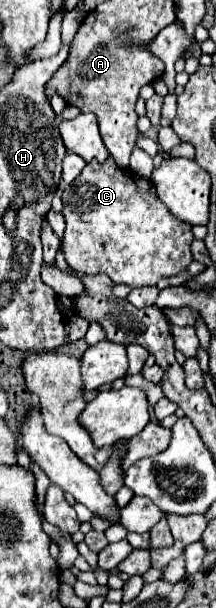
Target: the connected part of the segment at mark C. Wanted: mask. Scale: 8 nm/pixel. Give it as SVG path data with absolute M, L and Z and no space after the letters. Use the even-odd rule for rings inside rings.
M107 157L105 163L91 161L85 165L81 175L63 191L63 215L65 215L65 237L61 251L65 261L81 275L107 273L115 283L125 283L129 287L157 285L163 277L173 277L189 269L193 263L191 243L193 231L189 223L175 219L169 209L157 197L153 183L131 171L123 171L115 165L113 157Z

